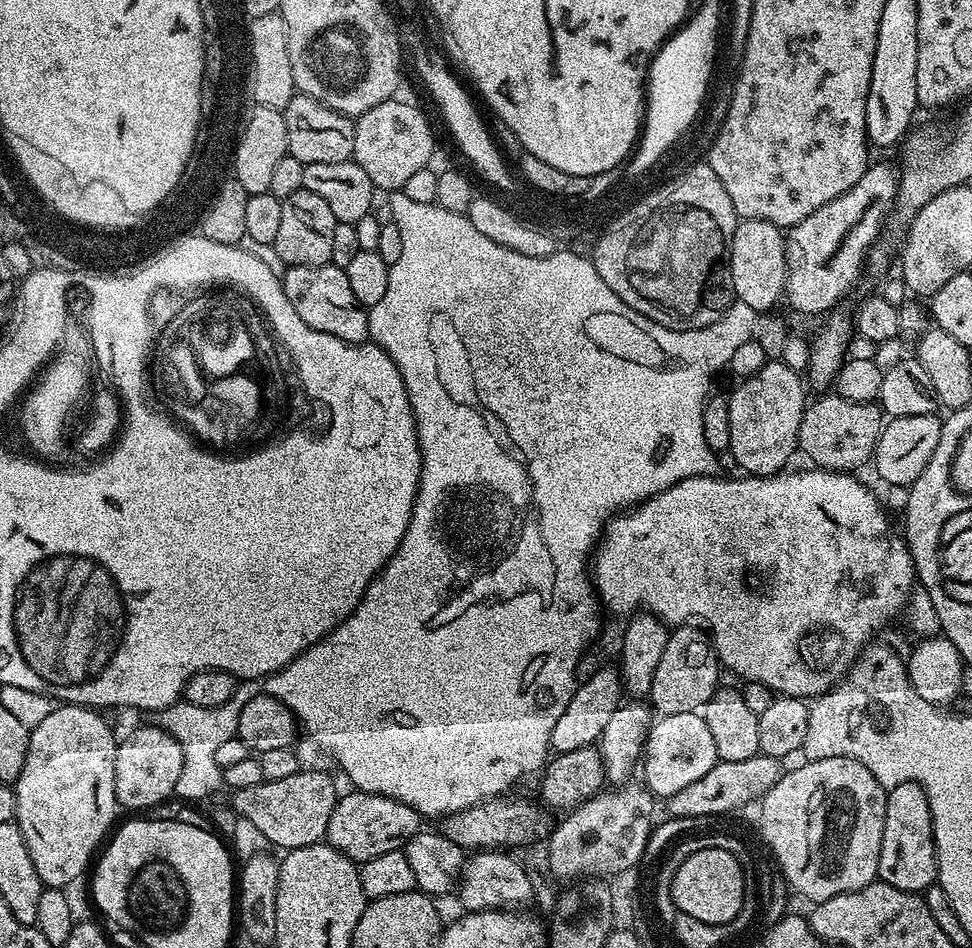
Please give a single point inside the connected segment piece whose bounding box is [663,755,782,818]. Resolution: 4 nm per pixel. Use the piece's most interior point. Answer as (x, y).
(727, 785)

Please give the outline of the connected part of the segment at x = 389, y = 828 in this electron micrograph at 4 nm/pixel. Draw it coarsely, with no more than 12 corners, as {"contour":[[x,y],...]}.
{"contour":[[348,790],[324,840],[363,862],[422,831],[416,809]]}

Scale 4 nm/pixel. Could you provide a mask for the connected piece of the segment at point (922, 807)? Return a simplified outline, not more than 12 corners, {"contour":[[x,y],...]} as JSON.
{"contour":[[887,789],[881,881],[923,893],[937,883],[926,790]]}

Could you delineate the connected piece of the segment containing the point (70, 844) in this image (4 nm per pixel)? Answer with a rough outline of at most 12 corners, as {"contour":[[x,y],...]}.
{"contour":[[64,704],[28,733],[14,822],[38,878],[85,875],[117,823],[118,736]]}

